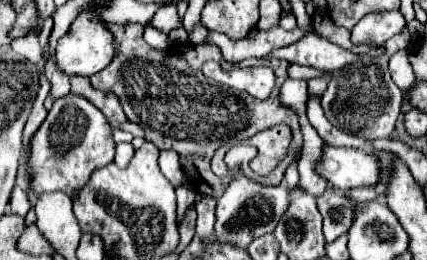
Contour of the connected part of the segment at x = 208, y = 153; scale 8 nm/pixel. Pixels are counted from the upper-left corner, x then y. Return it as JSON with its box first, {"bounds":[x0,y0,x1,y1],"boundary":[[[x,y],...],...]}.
{"bounds":[92,24,302,198],"boundary":[[[110,24],[108,26],[118,46],[122,50],[114,56],[110,66],[92,76],[92,86],[98,90],[110,90],[120,96],[124,112],[130,122],[140,122],[144,128],[144,140],[156,144],[160,150],[176,150],[182,160],[182,168],[186,180],[200,194],[220,198],[228,180],[214,176],[210,170],[210,160],[216,148],[226,142],[238,142],[254,136],[260,130],[272,128],[276,124],[288,124],[292,128],[292,144],[288,148],[288,156],[278,164],[274,174],[274,184],[278,184],[284,168],[292,164],[302,150],[302,132],[296,110],[280,102],[280,86],[288,78],[288,62],[270,58],[266,66],[276,72],[276,88],[266,100],[252,98],[242,90],[234,90],[230,86],[218,86],[210,78],[202,74],[202,64],[208,60],[216,60],[224,70],[232,68],[232,64],[224,62],[216,46],[210,44],[188,44],[188,46],[172,46],[164,52],[154,50],[142,38],[142,24]]]}

